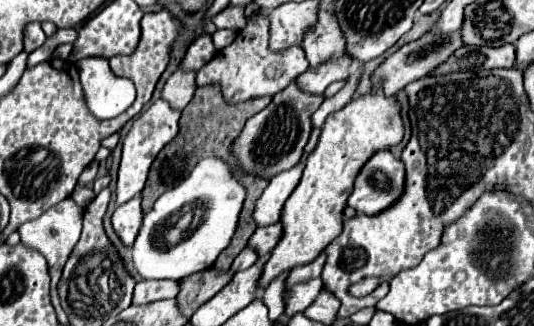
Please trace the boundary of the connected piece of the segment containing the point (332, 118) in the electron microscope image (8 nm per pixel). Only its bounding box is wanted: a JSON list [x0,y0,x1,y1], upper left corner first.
[257,91,403,293]

